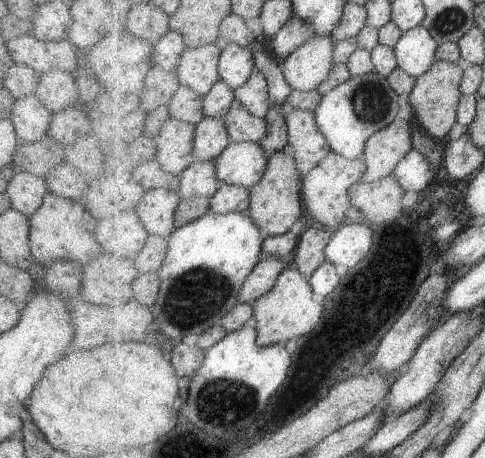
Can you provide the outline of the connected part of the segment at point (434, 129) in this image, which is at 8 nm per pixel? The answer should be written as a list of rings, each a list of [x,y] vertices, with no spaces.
[[[443,60],[437,61],[427,74],[417,79],[415,88],[409,95],[407,102],[412,107],[419,126],[431,139],[441,140],[441,138],[445,138],[451,130],[451,126],[458,122],[457,108],[459,108],[461,98],[464,95],[461,92],[463,74],[465,74],[463,64]]]

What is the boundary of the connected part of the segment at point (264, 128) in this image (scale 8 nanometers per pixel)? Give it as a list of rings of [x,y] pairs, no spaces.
[[[237,99],[231,104],[231,110],[224,122],[232,142],[262,143],[269,132],[266,118],[253,116],[249,108],[245,108],[245,104]]]

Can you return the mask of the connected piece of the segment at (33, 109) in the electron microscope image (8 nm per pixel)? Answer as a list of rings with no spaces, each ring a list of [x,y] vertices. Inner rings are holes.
[[[35,96],[17,98],[9,110],[8,119],[13,124],[17,145],[35,142],[46,136],[49,112],[41,108]]]

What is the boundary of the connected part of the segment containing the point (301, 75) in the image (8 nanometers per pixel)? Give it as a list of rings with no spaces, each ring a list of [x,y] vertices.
[[[317,34],[283,61],[285,78],[293,89],[317,91],[329,80],[335,68],[335,42],[331,35]]]

